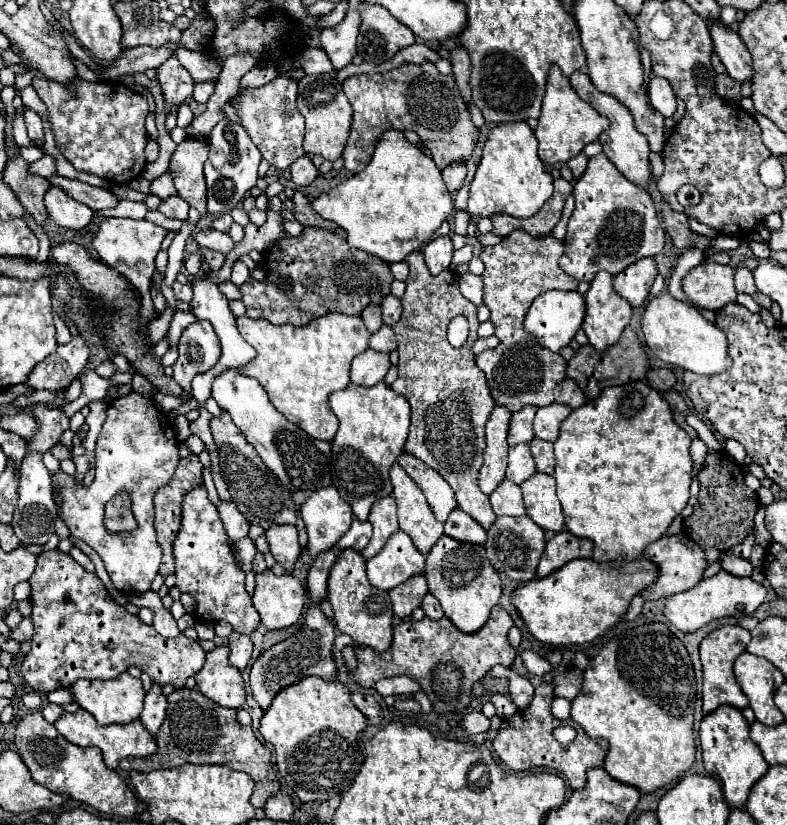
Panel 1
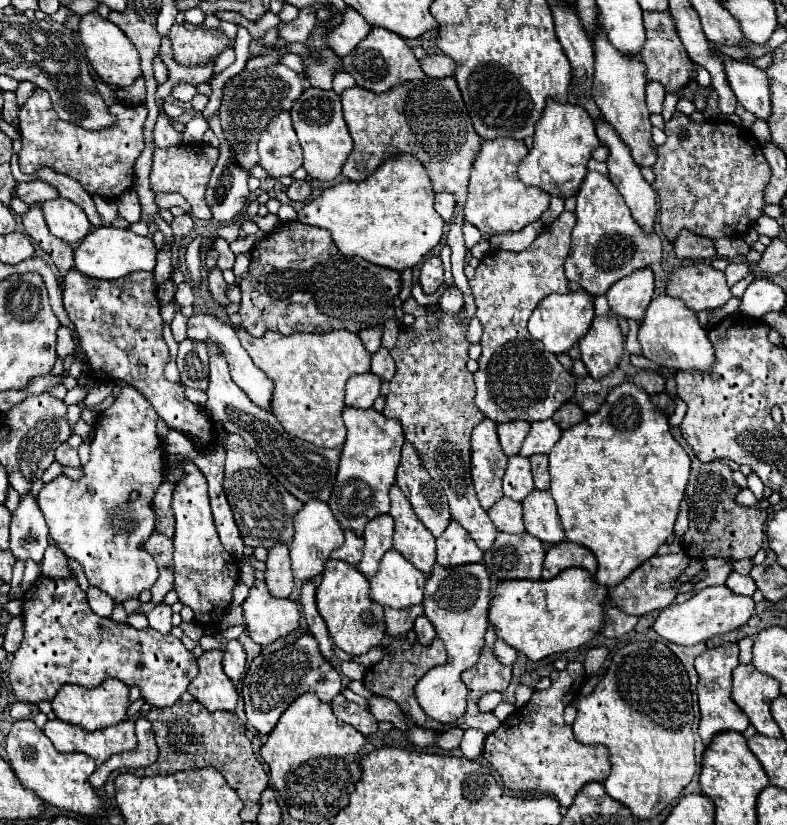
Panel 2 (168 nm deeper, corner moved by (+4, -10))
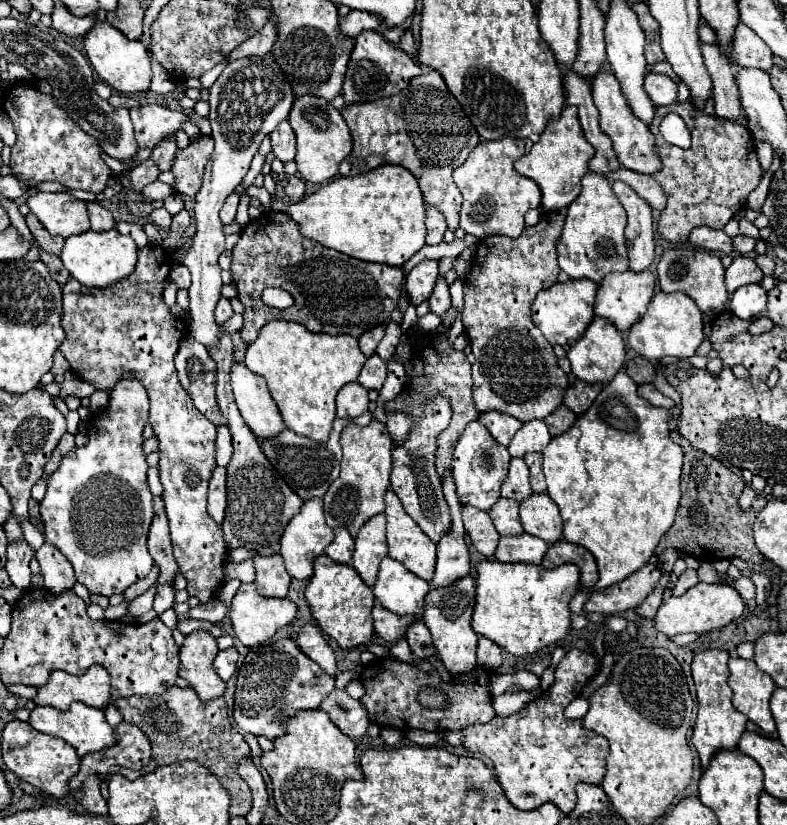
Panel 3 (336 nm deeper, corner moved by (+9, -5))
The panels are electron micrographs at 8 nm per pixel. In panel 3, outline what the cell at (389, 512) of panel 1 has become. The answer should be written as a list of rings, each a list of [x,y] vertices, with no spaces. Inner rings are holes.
[[[375,515],[363,525],[355,539],[355,553],[351,565],[357,569],[365,585],[373,587],[381,559],[387,555],[385,543],[385,515]]]

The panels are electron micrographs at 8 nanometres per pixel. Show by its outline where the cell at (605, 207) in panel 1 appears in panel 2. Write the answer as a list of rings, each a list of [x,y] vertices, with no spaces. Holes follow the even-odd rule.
[[[588,172],[578,196],[576,196],[576,226],[572,230],[570,258],[566,258],[566,278],[576,282],[592,296],[606,294],[606,290],[620,278],[634,270],[648,268],[662,258],[660,236],[644,232],[644,228],[632,218],[622,194],[600,172]]]

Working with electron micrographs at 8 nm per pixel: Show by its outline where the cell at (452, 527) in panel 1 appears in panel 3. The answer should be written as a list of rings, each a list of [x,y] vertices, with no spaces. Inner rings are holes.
[[[447,471],[443,479],[443,493],[445,499],[451,507],[451,517],[453,517],[453,527],[451,533],[447,533],[439,543],[437,543],[437,569],[431,579],[431,587],[447,587],[451,581],[457,581],[459,577],[469,575],[469,549],[465,543],[465,529],[461,521],[461,503],[455,495],[455,483],[453,475]]]

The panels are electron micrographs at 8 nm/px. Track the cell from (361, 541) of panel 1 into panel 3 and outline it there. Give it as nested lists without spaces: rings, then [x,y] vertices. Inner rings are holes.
[[[335,529],[333,543],[325,549],[325,555],[329,555],[337,563],[349,563],[353,557],[353,539],[347,529]]]

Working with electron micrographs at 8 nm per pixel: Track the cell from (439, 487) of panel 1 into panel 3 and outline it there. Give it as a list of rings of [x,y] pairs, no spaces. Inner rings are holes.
[[[399,393],[395,399],[387,401],[385,407],[387,405],[391,405],[391,409],[407,409],[407,413],[415,417],[415,425],[407,435],[407,441],[397,443],[391,453],[393,459],[391,489],[401,499],[405,511],[423,529],[423,533],[433,543],[439,543],[439,539],[451,531],[451,515],[449,505],[443,497],[441,479],[435,471],[435,453],[437,453],[437,437],[439,433],[443,433],[443,429],[447,429],[451,419],[451,403],[447,401],[447,397],[431,397],[431,401],[427,401],[427,405],[423,407],[419,405],[419,401],[415,401],[415,397],[403,397],[403,393]]]

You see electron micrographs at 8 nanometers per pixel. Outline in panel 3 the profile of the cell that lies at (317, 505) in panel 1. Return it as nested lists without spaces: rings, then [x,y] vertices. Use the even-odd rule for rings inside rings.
[[[321,499],[305,501],[301,513],[289,521],[289,525],[285,527],[285,531],[281,535],[281,541],[279,541],[279,553],[285,561],[287,573],[295,579],[311,579],[315,557],[319,557],[331,541],[333,541],[333,529],[325,523],[323,501]]]

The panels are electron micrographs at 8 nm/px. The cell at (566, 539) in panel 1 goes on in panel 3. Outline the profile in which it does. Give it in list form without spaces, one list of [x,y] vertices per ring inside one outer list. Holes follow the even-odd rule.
[[[557,541],[549,547],[545,559],[543,559],[543,567],[557,567],[563,563],[573,563],[579,567],[581,571],[581,589],[591,591],[595,587],[597,581],[597,563],[593,561],[593,555],[579,545],[567,543],[567,541]]]

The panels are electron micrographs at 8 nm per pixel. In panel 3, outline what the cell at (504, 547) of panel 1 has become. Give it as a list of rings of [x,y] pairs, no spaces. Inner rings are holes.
[[[521,533],[515,537],[501,537],[495,559],[503,563],[533,563],[539,565],[545,557],[549,545],[533,535]]]

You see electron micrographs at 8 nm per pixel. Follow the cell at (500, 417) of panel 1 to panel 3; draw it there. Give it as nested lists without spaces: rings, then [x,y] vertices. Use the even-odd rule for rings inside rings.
[[[471,421],[465,427],[463,435],[459,437],[453,453],[453,477],[455,477],[457,497],[461,505],[473,505],[477,509],[489,511],[501,497],[499,489],[507,477],[509,461],[511,461],[511,455],[507,447],[499,445],[491,437],[491,433],[483,425],[479,425],[479,421]]]

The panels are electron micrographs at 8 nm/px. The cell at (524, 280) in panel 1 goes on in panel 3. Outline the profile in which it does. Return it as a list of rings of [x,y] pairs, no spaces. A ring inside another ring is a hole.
[[[549,211],[539,219],[535,227],[525,227],[517,239],[509,237],[487,237],[477,245],[471,271],[465,279],[465,309],[461,313],[465,335],[475,355],[473,363],[473,401],[479,411],[501,411],[523,423],[533,419],[545,419],[553,413],[569,387],[567,375],[559,369],[553,347],[547,343],[543,333],[531,321],[531,305],[541,289],[557,283],[557,255],[555,245],[561,237],[565,217],[559,211]]]

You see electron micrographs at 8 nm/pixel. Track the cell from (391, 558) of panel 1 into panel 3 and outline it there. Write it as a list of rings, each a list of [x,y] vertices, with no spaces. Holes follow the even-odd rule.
[[[385,557],[379,567],[379,577],[373,587],[375,599],[397,615],[415,615],[421,619],[423,601],[429,593],[429,583],[405,569],[399,561]]]

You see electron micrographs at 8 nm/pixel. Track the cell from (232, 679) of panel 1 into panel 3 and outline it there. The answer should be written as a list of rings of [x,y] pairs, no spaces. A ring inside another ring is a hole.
[[[209,631],[189,633],[179,649],[179,677],[187,679],[203,701],[221,697],[225,693],[225,683],[213,669],[217,653],[217,641]]]

